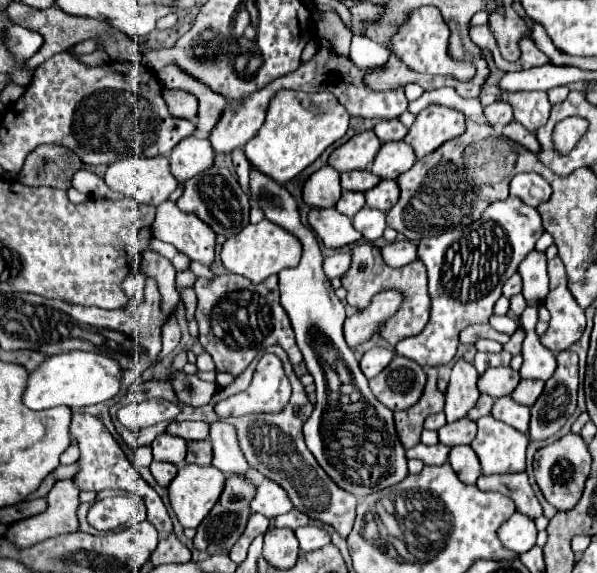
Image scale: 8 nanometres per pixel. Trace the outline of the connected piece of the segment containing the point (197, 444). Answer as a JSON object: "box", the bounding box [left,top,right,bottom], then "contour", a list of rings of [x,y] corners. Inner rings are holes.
{"box":[186,439,212,465],"contour":[[[208,439],[206,441],[190,441],[186,463],[210,465],[212,463],[212,445],[210,445],[210,441]]]}

